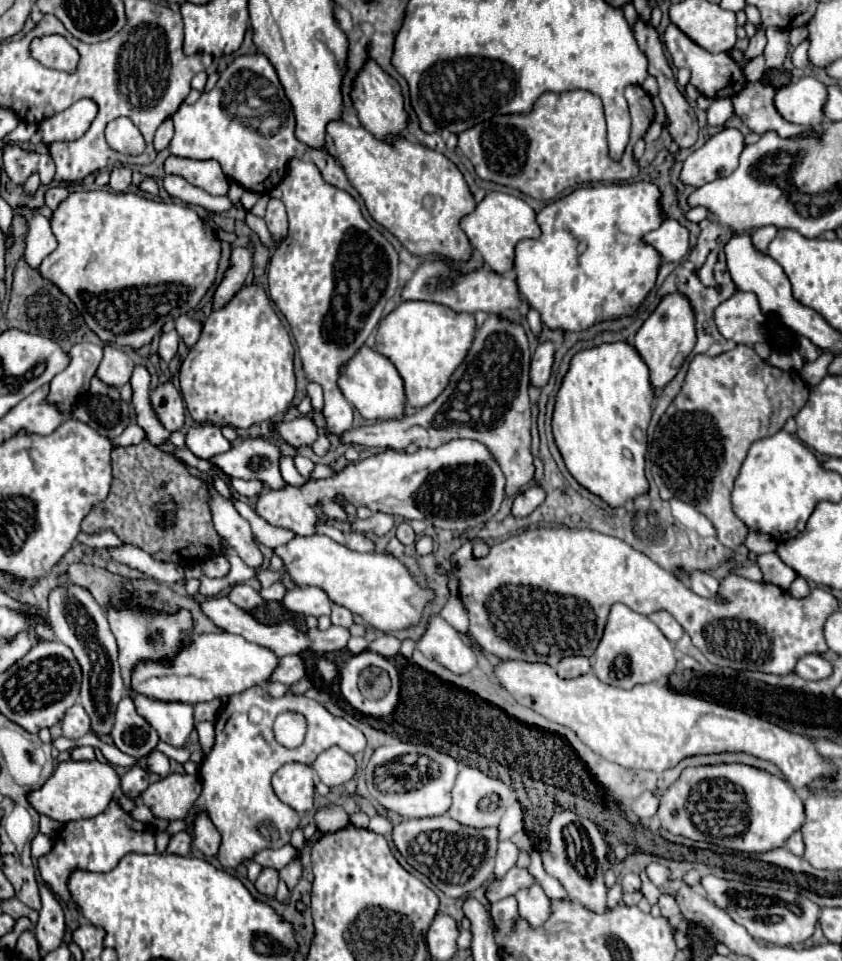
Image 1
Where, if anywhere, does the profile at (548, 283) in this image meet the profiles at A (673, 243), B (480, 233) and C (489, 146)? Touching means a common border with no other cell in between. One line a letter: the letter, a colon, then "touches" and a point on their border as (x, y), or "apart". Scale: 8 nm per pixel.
A: touches (651, 244)
B: touches (527, 239)
C: touches (590, 184)

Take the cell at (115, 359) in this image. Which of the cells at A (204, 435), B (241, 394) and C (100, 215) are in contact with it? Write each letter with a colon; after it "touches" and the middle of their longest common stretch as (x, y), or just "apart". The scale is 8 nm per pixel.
A: apart
B: apart
C: touches (114, 345)

